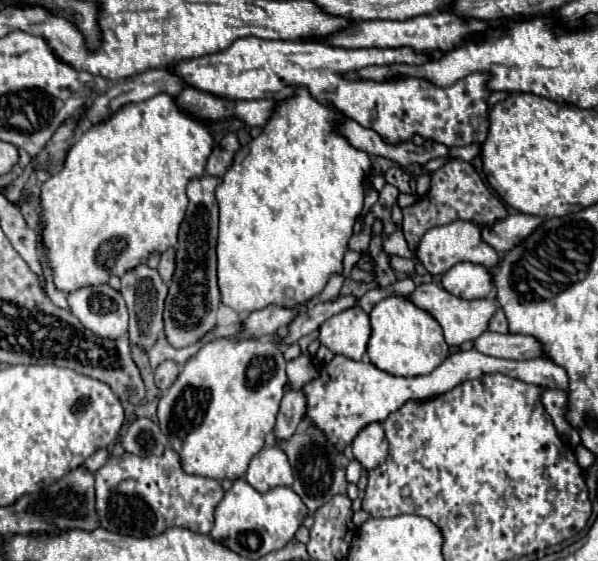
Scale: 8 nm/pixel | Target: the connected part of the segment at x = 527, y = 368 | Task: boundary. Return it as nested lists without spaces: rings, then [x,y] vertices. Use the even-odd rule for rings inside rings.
[[[476,349],[454,353],[432,373],[418,375],[418,377],[396,377],[374,367],[372,363],[352,361],[342,355],[336,355],[330,363],[320,365],[318,371],[320,371],[320,377],[304,387],[304,393],[308,397],[306,415],[326,433],[328,441],[334,443],[336,449],[344,449],[358,435],[358,431],[366,427],[368,423],[374,423],[374,421],[382,423],[390,413],[400,409],[408,399],[428,399],[434,395],[442,395],[450,391],[452,387],[456,387],[458,383],[466,379],[476,379],[486,373],[498,371],[508,377],[514,377],[544,389],[568,391],[568,373],[564,373],[564,367],[556,365],[550,359],[510,361],[510,359],[496,359],[496,357],[484,355]]]

